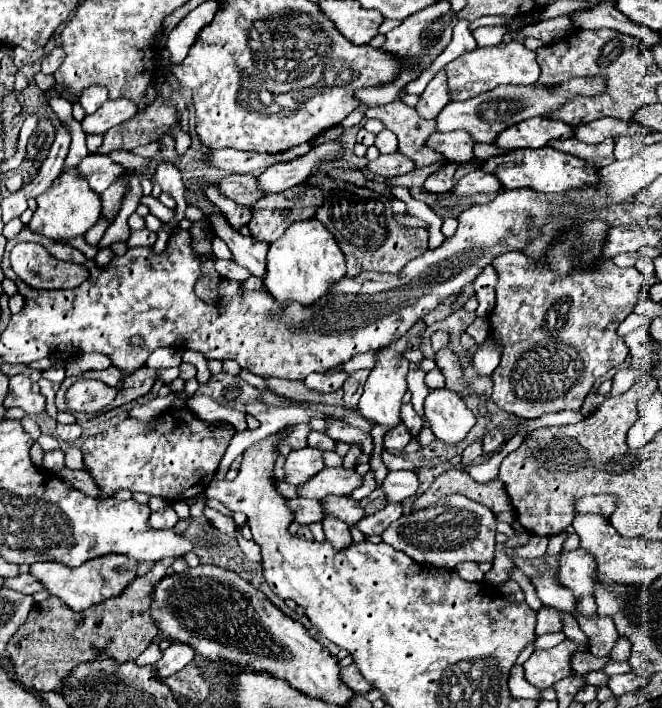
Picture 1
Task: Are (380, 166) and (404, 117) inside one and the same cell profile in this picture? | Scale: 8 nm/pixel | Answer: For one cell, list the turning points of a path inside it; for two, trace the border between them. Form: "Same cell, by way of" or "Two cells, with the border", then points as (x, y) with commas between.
Two cells, with the border (398, 151), (408, 156), (408, 158), (411, 158), (411, 161), (414, 161), (416, 163), (416, 168)

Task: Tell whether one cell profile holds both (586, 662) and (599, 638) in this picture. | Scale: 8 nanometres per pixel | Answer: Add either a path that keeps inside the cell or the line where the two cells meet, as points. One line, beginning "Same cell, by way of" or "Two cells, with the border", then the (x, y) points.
Two cells, with the border (587, 649), (598, 658), (609, 656)

